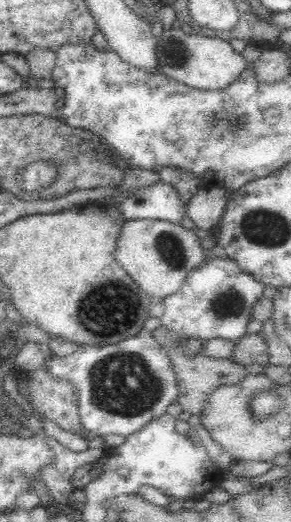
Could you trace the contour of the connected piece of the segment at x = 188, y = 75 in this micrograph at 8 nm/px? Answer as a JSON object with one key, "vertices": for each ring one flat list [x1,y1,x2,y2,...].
{"vertices":[[169,29,163,33,163,37,157,37,155,45,155,59,161,73,167,73,169,77,183,81,189,87,197,89,223,89,229,87,245,69,247,61,243,55,239,55,229,39,213,37,213,35,199,35,199,33,183,33,181,29]]}

